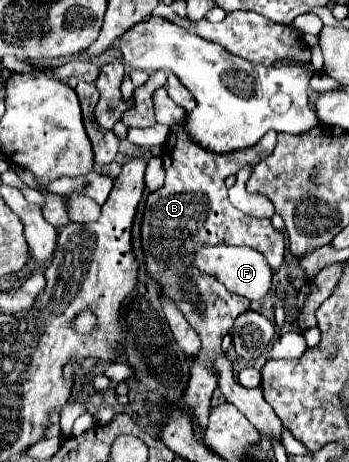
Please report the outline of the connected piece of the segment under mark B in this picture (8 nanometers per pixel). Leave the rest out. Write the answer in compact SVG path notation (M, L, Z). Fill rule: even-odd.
M166 87L154 93L156 105L156 121L162 125L172 127L164 147L162 147L162 161L166 169L166 183L158 191L150 193L144 207L140 237L142 237L142 251L146 263L146 275L156 281L160 293L176 303L182 311L186 321L198 333L202 347L196 357L192 357L190 365L190 379L182 393L182 401L188 409L194 409L194 417L199 425L206 430L210 413L210 401L214 391L218 389L218 375L212 369L212 359L226 355L222 351L222 337L230 331L232 321L250 307L250 299L230 293L222 283L214 277L198 271L190 257L200 247L214 247L220 243L230 243L234 246L249 246L260 251L269 265L278 270L285 257L285 237L272 227L270 219L250 217L238 211L226 195L224 179L234 175L238 167L246 163L258 163L258 159L266 159L276 147L276 131L268 131L256 145L248 149L238 149L232 153L214 153L198 143L186 133L186 111L168 97Z

